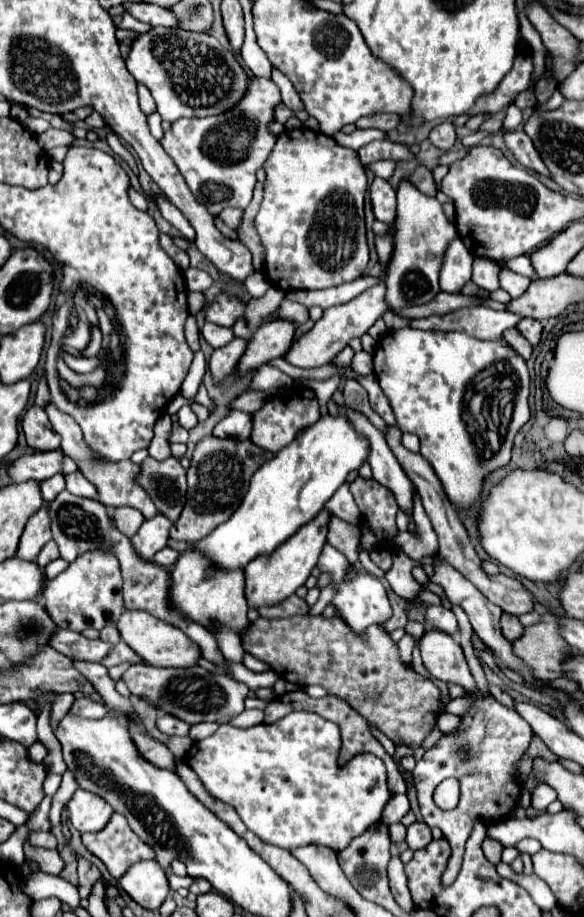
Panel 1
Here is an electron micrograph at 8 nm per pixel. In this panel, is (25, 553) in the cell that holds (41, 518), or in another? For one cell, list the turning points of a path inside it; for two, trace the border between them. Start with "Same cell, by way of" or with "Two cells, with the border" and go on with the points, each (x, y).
Same cell, by way of (38, 537)

